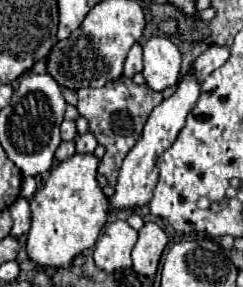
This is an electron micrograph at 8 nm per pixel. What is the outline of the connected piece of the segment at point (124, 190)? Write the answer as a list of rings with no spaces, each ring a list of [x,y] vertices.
[[[190,70],[178,84],[176,88],[176,94],[172,94],[170,98],[162,100],[162,104],[158,104],[148,122],[144,124],[144,130],[142,130],[142,136],[140,140],[134,144],[134,148],[128,152],[128,156],[124,158],[122,162],[122,168],[120,168],[120,176],[118,176],[118,184],[116,184],[116,192],[114,196],[110,198],[110,202],[116,206],[116,208],[134,208],[134,206],[144,206],[152,200],[152,190],[154,190],[154,184],[158,182],[158,158],[160,154],[170,148],[170,144],[176,140],[178,132],[184,128],[184,122],[186,122],[186,116],[192,112],[192,108],[198,104],[200,100],[200,82],[196,80],[194,76],[194,70]]]

